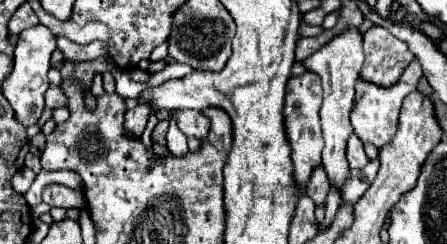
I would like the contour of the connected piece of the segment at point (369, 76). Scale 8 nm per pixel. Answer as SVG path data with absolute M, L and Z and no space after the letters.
M371 26L363 34L363 52L365 64L361 78L377 86L393 86L415 58L405 42L399 42L381 26Z

